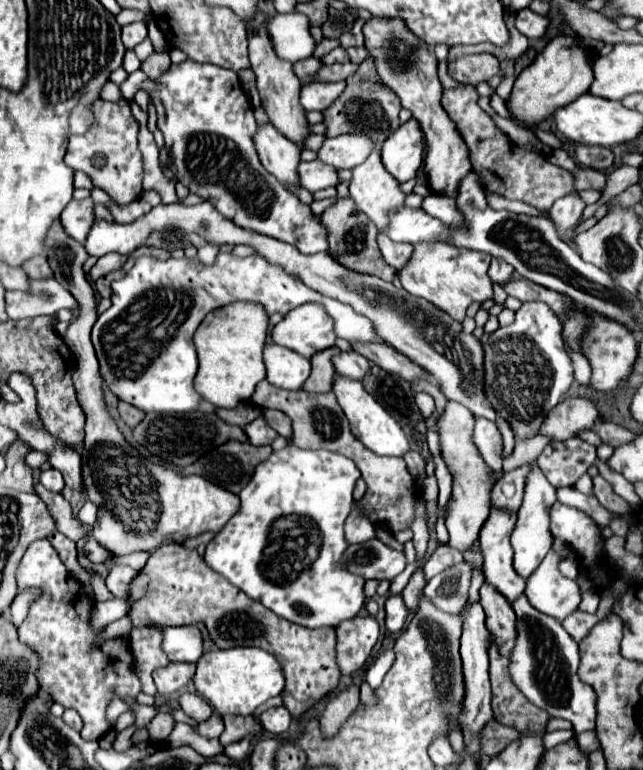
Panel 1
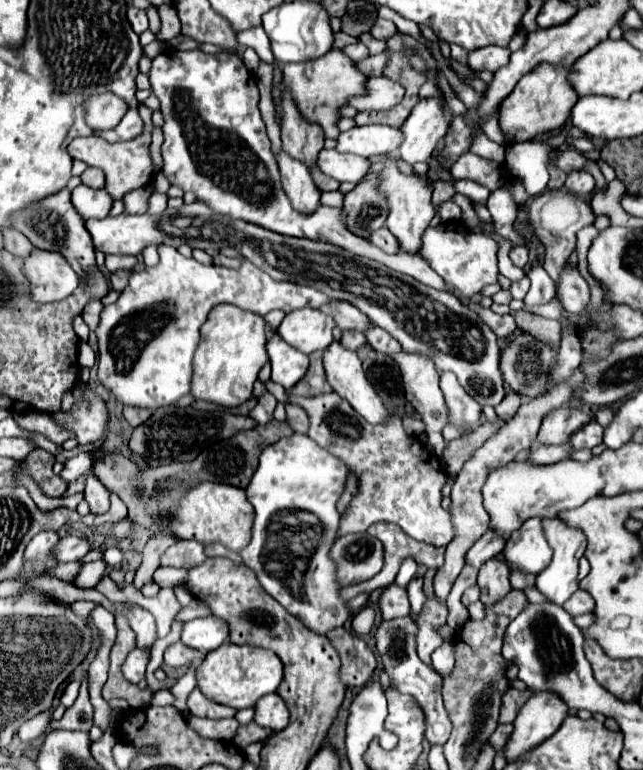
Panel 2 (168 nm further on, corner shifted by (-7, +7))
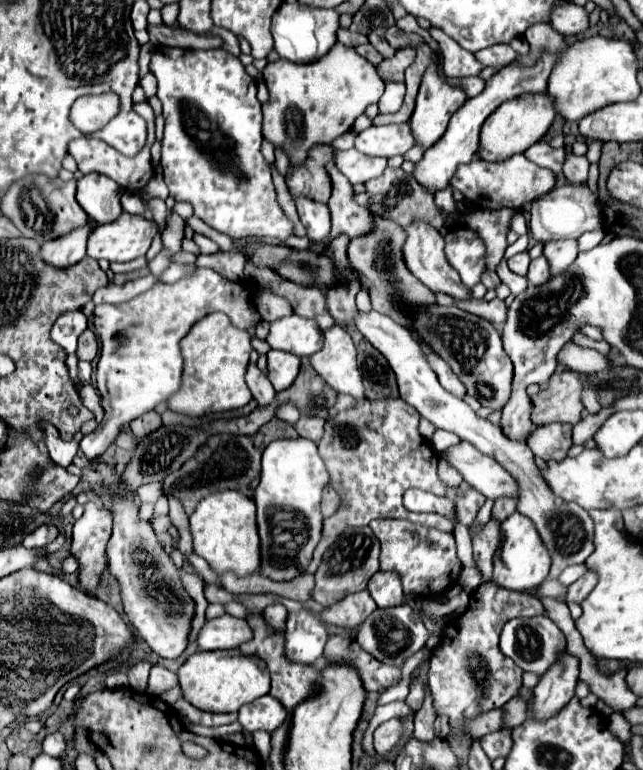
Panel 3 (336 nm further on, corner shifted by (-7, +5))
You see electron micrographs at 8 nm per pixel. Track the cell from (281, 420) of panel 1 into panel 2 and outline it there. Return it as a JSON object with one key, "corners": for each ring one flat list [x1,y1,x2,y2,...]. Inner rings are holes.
{"corners":[[286,405,286,421,288,425,298,433,308,433,310,417,306,417,306,411,298,405]]}

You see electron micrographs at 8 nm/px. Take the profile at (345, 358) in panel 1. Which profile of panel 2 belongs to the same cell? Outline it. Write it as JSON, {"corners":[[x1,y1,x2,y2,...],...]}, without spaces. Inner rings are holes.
{"corners":[[342,331,340,343,342,343,346,349,356,351,360,345,366,343,366,337,364,337,364,333,360,333,360,331]]}

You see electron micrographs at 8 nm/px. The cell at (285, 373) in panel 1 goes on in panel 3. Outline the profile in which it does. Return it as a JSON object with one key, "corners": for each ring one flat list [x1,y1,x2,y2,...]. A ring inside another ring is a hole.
{"corners":[[272,349,268,353,268,379,272,381,276,391,284,391,288,389,300,369,300,357,298,355,290,355,286,351,278,351]]}

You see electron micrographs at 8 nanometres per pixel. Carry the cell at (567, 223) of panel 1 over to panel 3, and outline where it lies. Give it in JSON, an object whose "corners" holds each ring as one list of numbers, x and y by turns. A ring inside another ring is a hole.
{"corners":[[568,153,564,165,564,177,574,185,584,185,588,181,588,159]]}

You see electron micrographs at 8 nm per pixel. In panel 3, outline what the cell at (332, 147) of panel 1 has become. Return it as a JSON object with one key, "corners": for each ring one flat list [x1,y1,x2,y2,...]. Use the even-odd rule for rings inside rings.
{"corners":[[384,125,384,127,368,127,356,135,354,147,366,155,378,157,394,157,404,155,414,145,410,125]]}

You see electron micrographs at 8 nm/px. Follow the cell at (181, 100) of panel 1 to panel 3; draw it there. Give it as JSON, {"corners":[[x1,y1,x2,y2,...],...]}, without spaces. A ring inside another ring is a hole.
{"corners":[[158,47,154,49,152,61,150,61,150,71,154,73,158,81,158,99,162,101,162,111,166,119,166,129,164,129,164,141,162,141,162,169,164,169,164,181,170,189,170,195,176,201,188,201,194,207,194,215,200,217,206,225,212,229,230,235,232,239,240,239,246,235,256,235,256,237,274,237,280,241,286,241,288,237,294,235,294,225,282,211,280,203,276,201,276,189,272,183,272,173,270,165,266,163,260,143,262,143,262,105,256,99,256,81,246,73,244,65,240,63,238,57,226,53,226,51,194,51,194,49,178,49,178,47]]}

